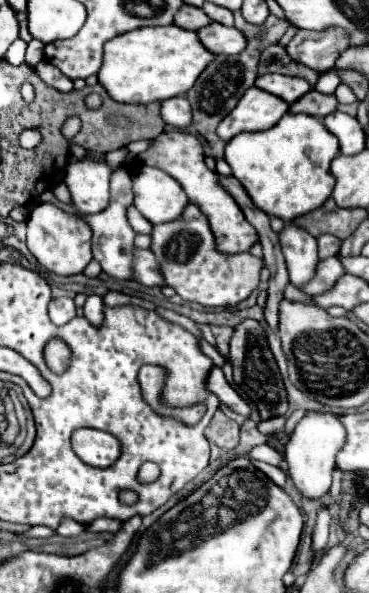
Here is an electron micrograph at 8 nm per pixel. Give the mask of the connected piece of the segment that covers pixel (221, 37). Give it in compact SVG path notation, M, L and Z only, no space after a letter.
M210 24L208 28L200 28L198 30L200 42L214 54L238 54L246 48L246 38L244 34L230 26L226 28L224 24Z

